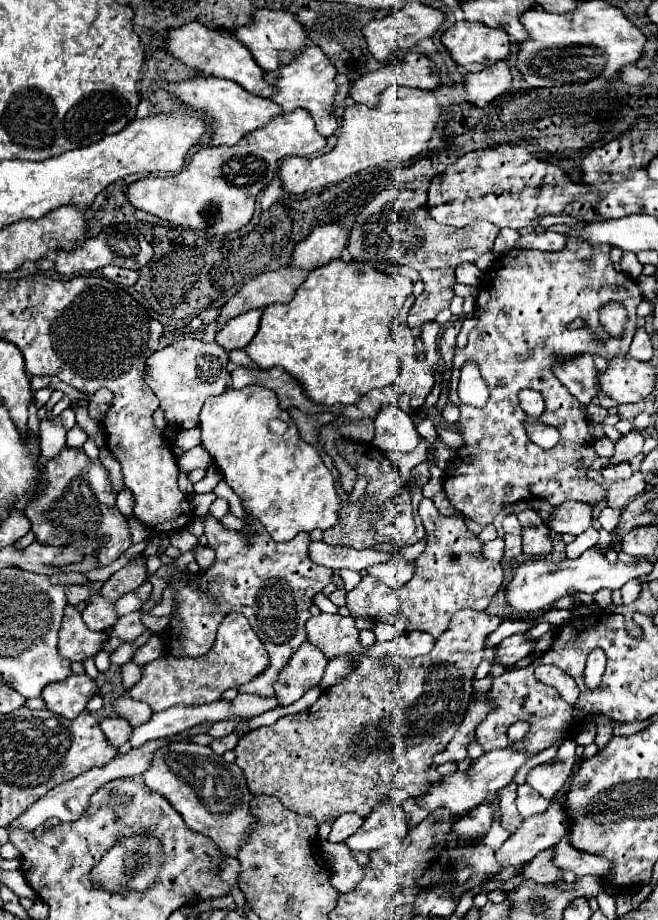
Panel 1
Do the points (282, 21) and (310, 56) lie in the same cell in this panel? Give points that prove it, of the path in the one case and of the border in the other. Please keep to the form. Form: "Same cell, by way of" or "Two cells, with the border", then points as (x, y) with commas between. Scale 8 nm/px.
Two cells, with the border (266, 72), (274, 71), (290, 63), (296, 57), (296, 54), (308, 43)

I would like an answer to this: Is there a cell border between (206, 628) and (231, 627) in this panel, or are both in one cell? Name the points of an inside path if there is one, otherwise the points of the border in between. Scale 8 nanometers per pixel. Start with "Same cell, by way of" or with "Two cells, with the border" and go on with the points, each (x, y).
Two cells, with the border (179, 657), (202, 657), (206, 655), (214, 647), (219, 625), (232, 612), (242, 613), (247, 618), (255, 635), (263, 642), (265, 649)

